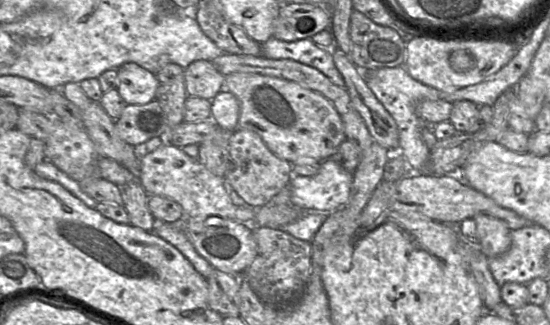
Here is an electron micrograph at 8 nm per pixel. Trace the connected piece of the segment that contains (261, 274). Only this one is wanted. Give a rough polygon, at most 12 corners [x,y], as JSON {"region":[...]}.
{"region":[[255,227],[246,280],[266,305],[297,302],[312,243]]}

